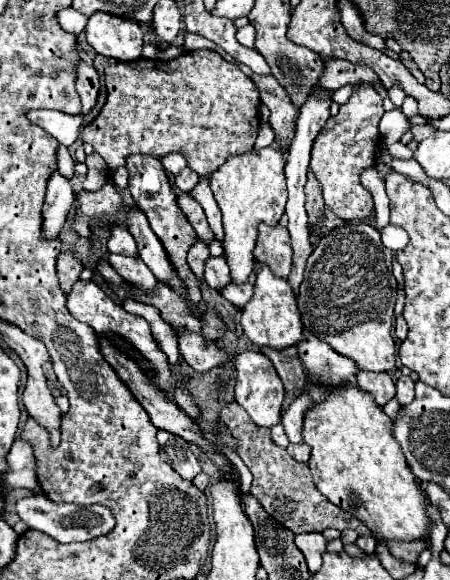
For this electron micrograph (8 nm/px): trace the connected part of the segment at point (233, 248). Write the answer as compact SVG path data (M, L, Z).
M271 146L260 150L251 150L247 154L231 156L211 174L211 190L215 194L217 206L223 214L223 228L225 228L225 256L231 268L233 284L247 282L247 276L255 268L253 248L257 240L257 226L259 222L267 222L271 226L279 224L279 218L285 212L287 202L287 188L285 188L284 168L286 157L282 152Z

